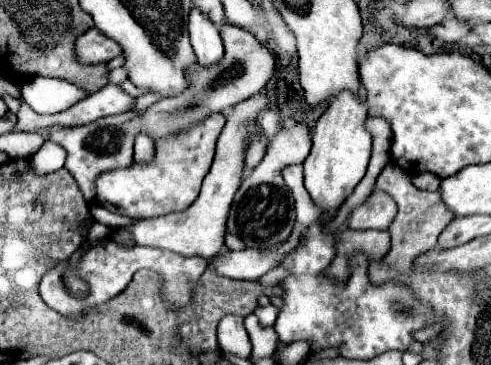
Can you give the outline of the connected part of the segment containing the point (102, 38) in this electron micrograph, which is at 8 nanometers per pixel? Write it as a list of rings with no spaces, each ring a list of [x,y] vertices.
[[[92,27],[76,39],[74,51],[78,63],[96,65],[96,63],[108,63],[110,59],[118,57],[120,45],[108,39],[106,35],[102,35],[100,31],[96,31],[96,27]]]

